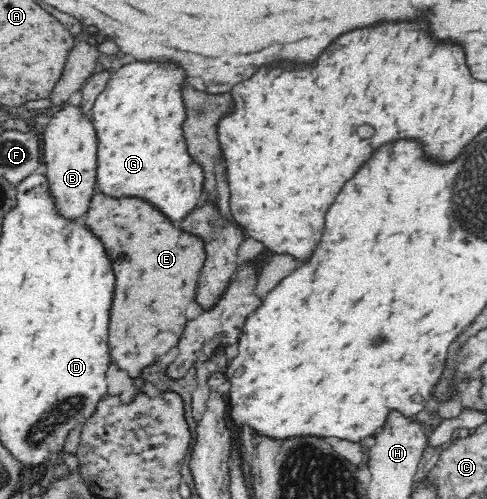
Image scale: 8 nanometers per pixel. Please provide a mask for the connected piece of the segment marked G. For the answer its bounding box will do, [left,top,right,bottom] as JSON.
[90,60,205,224]

